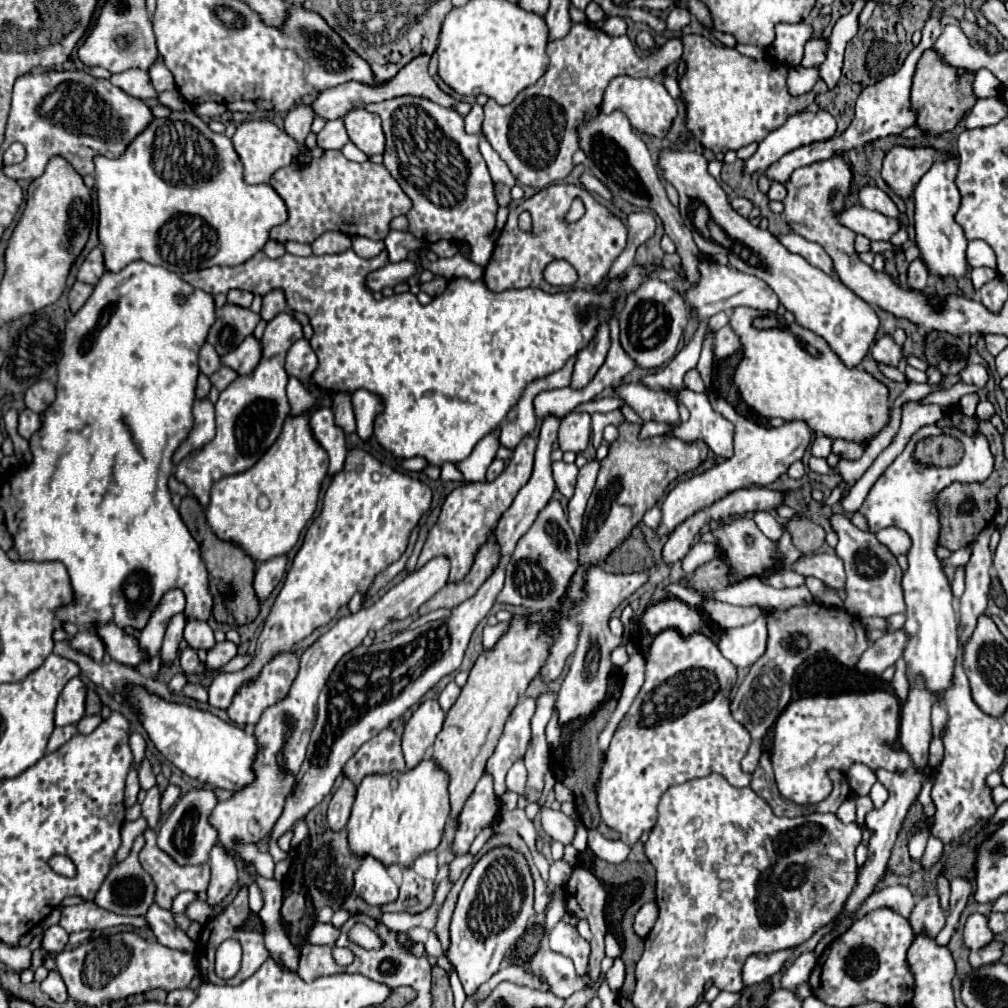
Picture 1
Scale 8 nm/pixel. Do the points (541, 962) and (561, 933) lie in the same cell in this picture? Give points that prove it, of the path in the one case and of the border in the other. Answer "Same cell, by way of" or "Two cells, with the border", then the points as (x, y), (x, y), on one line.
Two cells, with the border (545, 941), (552, 952), (566, 956), (567, 959), (571, 960), (571, 963), (574, 963), (578, 976), (583, 978), (585, 983)

